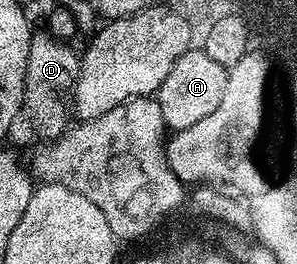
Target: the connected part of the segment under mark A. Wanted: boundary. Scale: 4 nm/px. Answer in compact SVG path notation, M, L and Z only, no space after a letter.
M191 47L171 67L167 79L163 79L160 89L155 94L155 100L161 104L165 124L170 130L176 131L195 127L201 119L207 119L218 109L225 99L229 87L230 70L215 62L205 53L204 48Z

